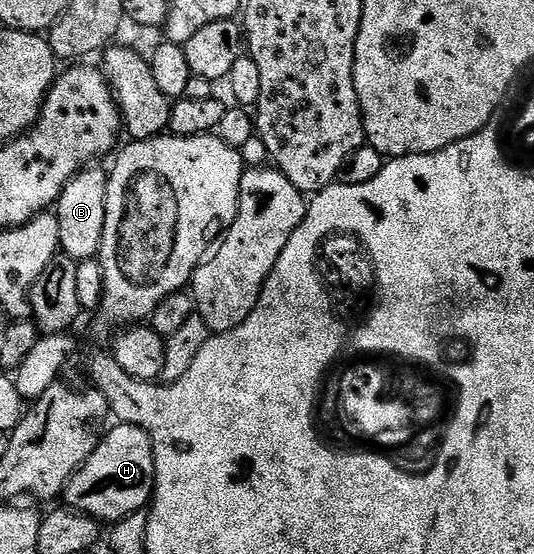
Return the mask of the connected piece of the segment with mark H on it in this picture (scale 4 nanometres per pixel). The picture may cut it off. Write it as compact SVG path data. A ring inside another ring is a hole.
M117 423L115 427L102 436L90 458L86 458L83 466L68 479L62 493L67 507L108 526L130 514L145 511L156 484L154 446L150 442L150 434L133 424Z

